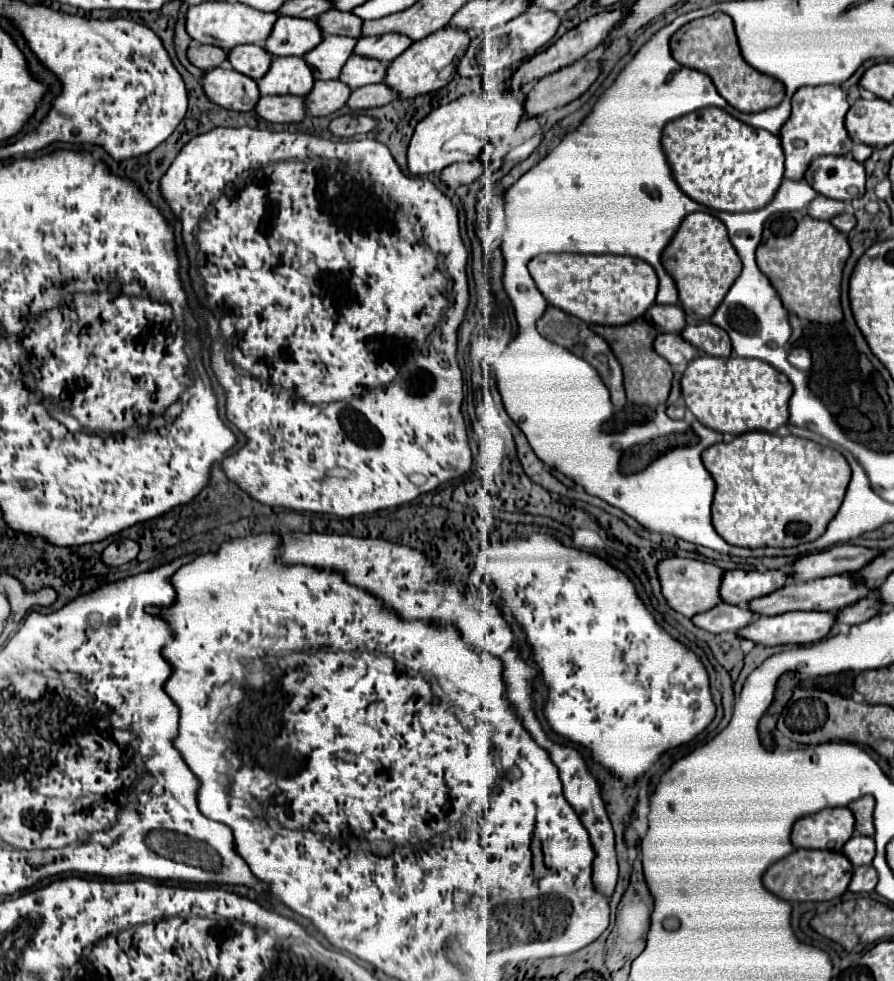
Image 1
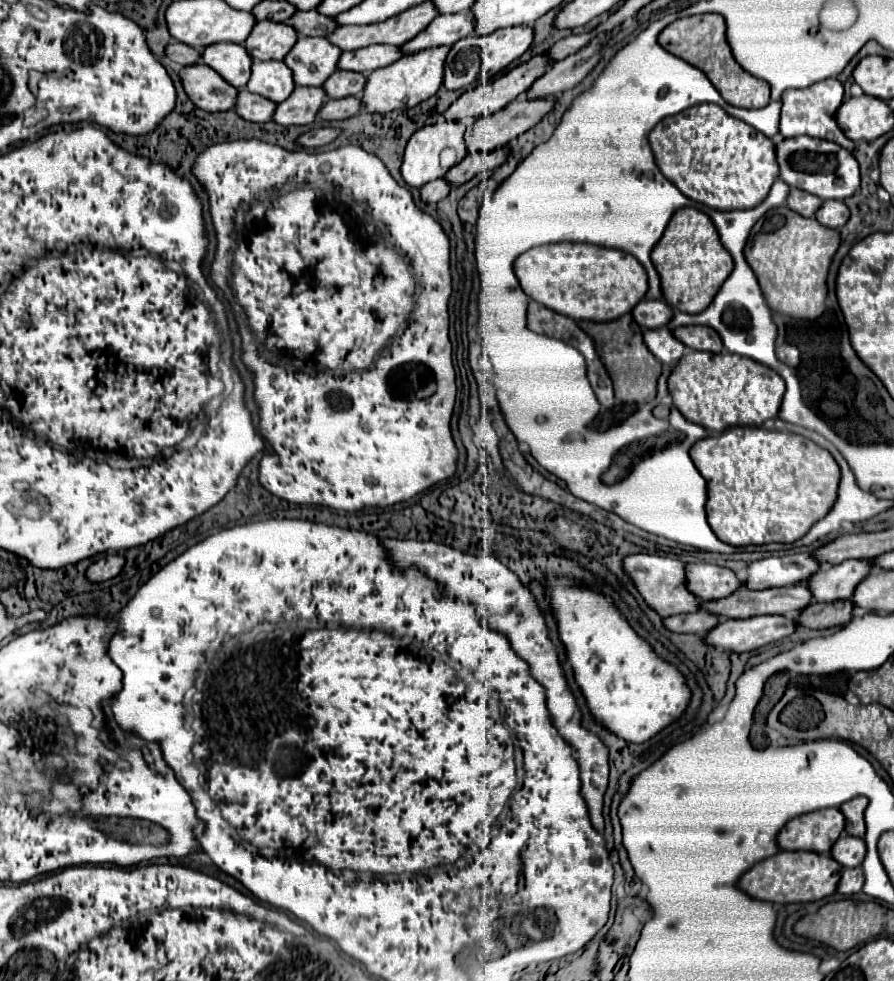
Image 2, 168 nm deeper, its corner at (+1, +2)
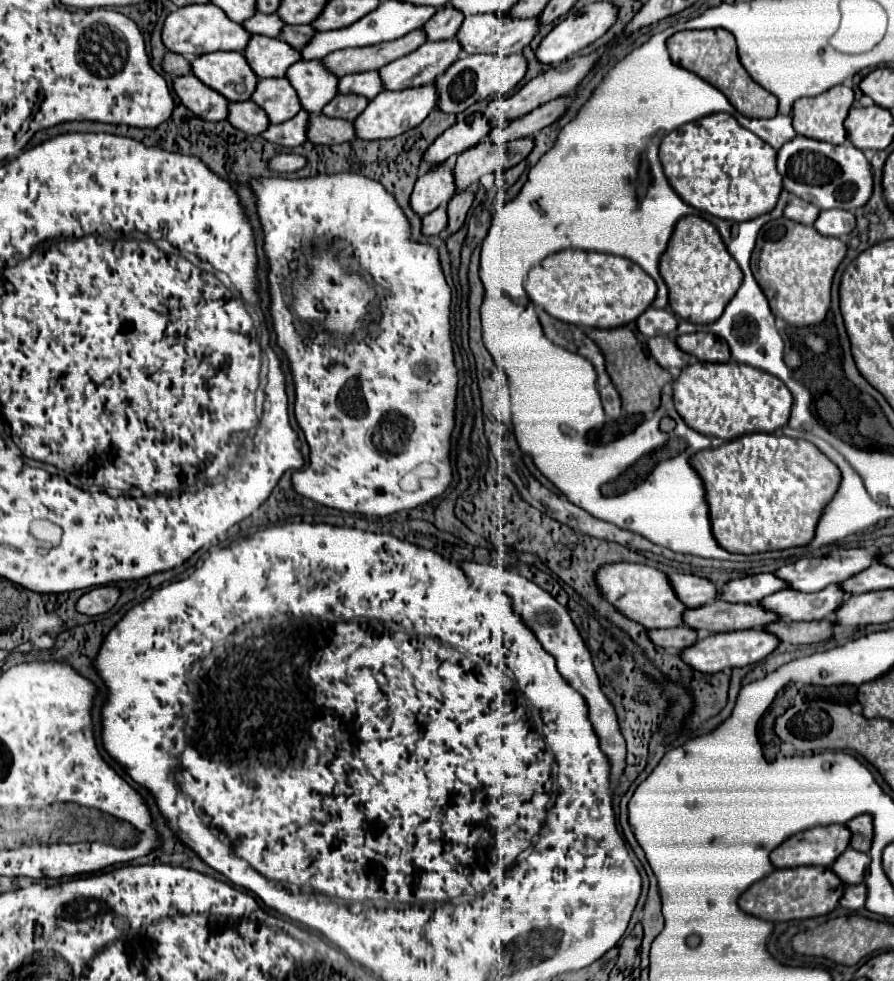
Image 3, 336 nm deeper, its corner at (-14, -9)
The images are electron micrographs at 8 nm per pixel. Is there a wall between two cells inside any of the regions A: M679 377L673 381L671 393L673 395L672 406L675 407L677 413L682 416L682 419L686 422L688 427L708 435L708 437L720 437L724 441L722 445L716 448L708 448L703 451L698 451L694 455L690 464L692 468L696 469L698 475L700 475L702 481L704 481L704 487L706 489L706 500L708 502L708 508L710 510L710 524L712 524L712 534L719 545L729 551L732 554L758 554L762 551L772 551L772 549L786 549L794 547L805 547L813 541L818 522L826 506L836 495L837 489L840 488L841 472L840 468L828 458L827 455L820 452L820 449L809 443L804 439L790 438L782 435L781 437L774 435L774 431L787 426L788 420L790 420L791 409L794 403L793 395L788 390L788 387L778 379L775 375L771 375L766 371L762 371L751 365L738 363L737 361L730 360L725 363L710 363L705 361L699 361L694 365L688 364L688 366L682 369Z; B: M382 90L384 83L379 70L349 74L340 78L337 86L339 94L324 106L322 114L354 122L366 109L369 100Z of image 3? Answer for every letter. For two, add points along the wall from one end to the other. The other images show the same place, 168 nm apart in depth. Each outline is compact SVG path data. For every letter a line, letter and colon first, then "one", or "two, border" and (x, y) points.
A: two, border (772, 434), (770, 432), (748, 432), (724, 442)
B: two, border (339, 93), (354, 92), (369, 99)

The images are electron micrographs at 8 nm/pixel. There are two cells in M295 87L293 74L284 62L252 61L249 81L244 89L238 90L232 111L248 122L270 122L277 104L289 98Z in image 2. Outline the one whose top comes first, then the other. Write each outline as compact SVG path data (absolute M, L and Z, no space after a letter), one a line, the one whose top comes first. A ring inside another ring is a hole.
M252 61L251 75L245 89L280 104L296 87L290 68L282 61Z
M244 88L238 90L232 111L235 111L236 114L248 122L258 123L272 121L276 108L277 103L267 101L259 94L253 94Z

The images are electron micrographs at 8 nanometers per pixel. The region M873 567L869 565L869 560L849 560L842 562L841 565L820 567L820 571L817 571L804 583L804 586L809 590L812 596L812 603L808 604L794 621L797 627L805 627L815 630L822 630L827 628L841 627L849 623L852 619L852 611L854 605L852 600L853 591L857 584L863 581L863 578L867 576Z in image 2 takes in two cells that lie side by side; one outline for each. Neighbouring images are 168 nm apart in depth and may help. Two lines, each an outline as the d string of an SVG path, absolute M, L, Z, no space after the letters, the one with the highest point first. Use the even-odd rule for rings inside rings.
M868 559L849 560L836 566L824 565L804 583L804 586L809 590L812 602L850 600L857 584L873 570Z
M836 600L836 602L812 602L804 608L794 621L797 627L815 630L841 627L852 619L854 605L852 600Z

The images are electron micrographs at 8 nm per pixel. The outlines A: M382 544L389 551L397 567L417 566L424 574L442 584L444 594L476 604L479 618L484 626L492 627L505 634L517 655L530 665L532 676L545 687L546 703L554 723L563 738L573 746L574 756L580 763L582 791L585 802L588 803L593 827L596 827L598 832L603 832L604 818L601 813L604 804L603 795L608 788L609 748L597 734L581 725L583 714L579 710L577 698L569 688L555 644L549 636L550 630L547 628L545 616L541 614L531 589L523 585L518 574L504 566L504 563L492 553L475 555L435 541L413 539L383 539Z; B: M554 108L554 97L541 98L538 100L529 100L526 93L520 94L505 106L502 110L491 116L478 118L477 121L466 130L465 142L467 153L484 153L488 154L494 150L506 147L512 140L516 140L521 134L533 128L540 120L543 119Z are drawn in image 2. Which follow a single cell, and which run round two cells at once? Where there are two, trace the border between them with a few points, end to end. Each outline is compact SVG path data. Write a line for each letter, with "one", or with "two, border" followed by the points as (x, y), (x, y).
A: one
B: one

